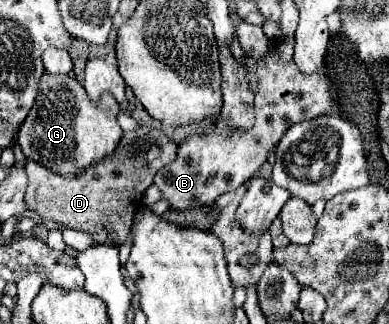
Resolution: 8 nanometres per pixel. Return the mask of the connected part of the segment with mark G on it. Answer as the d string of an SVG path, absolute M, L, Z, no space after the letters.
M45 72L37 100L17 132L17 144L29 160L39 162L55 174L67 178L79 176L89 166L99 164L115 152L123 136L123 130L117 124L117 114L119 104L111 94L103 94L99 104L93 104L87 98L85 88L73 76Z

